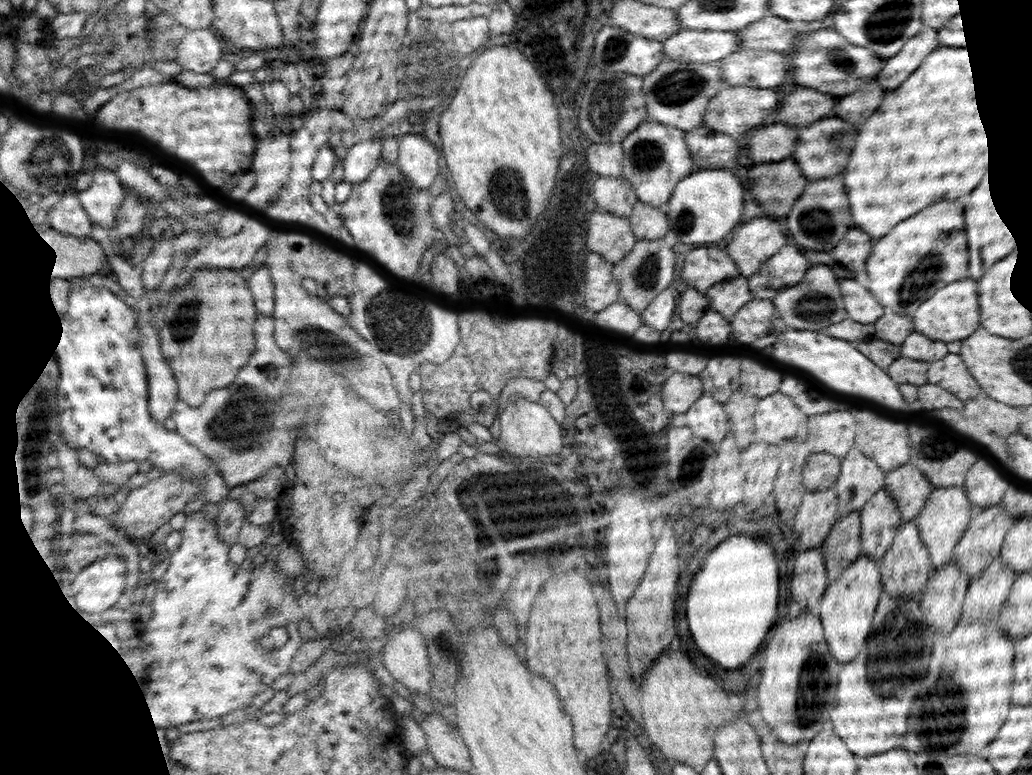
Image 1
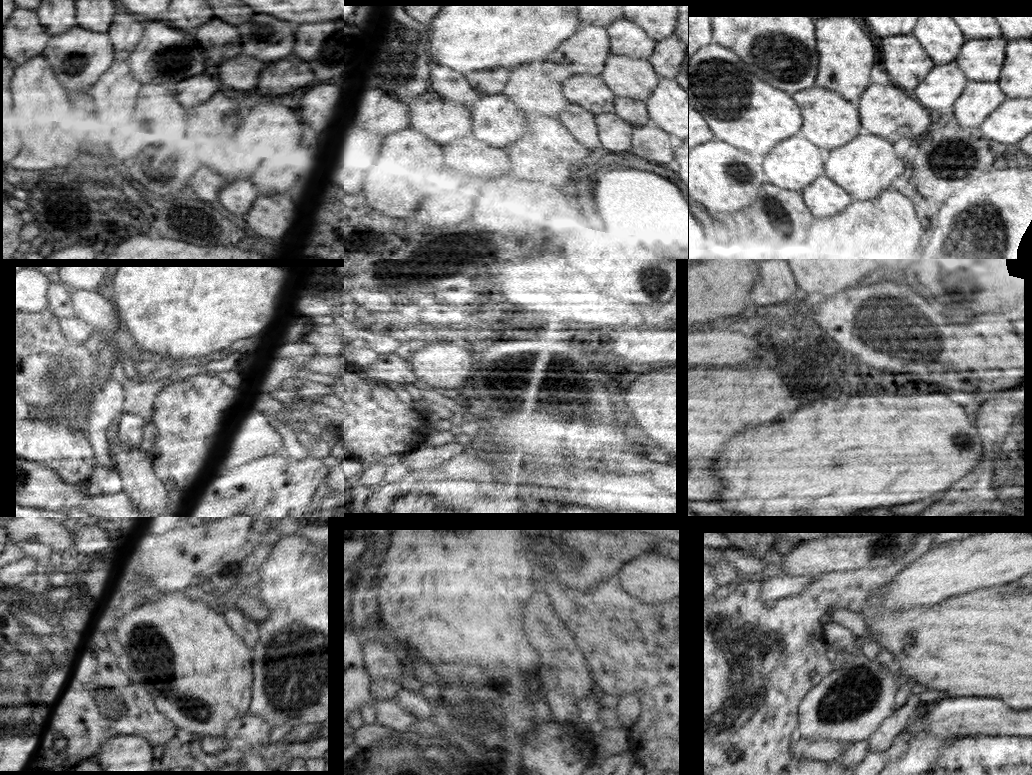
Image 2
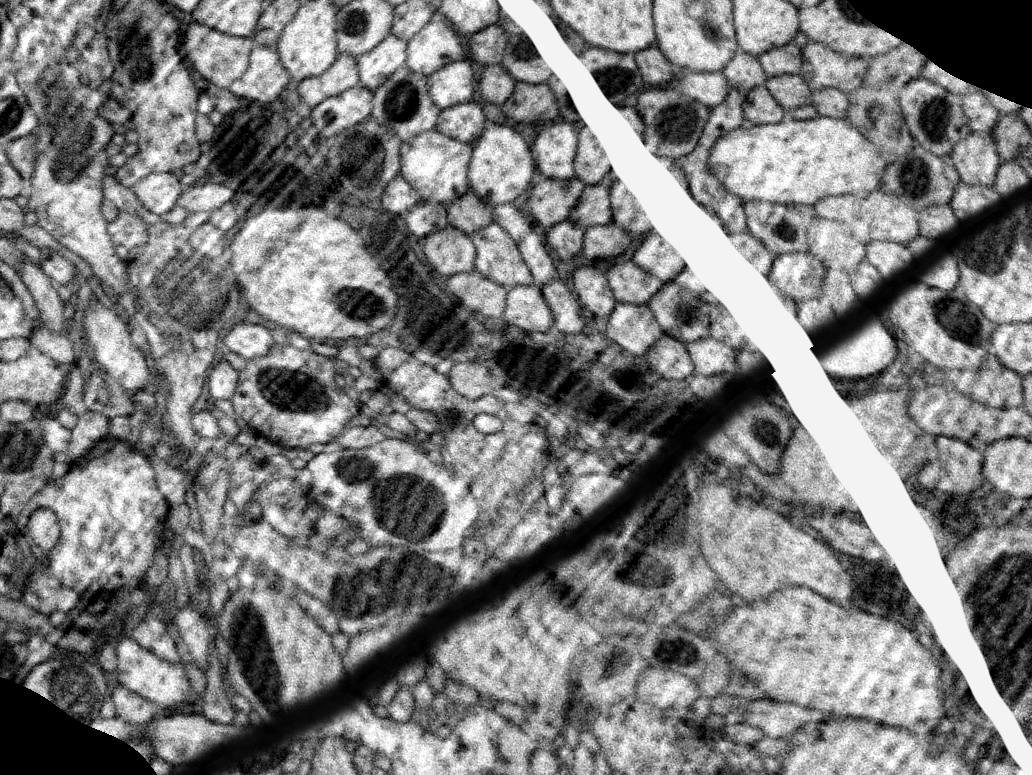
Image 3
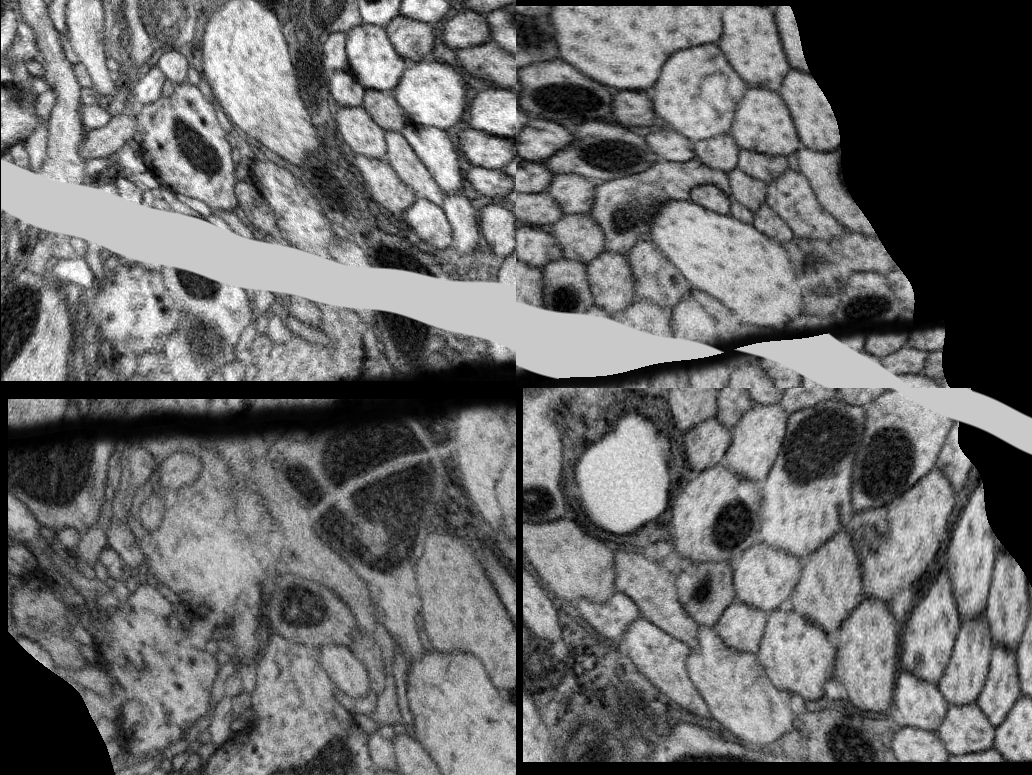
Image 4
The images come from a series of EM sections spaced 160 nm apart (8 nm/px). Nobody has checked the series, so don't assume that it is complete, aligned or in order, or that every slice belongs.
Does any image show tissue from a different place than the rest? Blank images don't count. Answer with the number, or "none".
none

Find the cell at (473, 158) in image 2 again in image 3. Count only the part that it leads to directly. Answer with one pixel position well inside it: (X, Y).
(728, 326)

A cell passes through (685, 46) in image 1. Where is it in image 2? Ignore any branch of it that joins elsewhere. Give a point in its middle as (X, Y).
(113, 94)

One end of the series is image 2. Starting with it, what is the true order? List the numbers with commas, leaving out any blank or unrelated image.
2, 4, 3, 1

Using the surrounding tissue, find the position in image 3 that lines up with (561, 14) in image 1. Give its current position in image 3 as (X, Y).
(256, 149)

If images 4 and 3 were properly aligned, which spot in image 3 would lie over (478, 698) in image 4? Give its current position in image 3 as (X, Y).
(839, 628)

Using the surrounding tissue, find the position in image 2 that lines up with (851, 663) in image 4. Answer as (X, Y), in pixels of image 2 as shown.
(887, 133)

